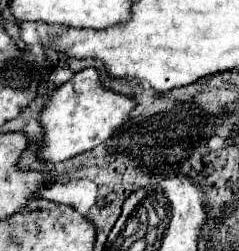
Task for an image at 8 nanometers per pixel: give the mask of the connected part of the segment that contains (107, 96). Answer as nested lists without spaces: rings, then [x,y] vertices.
[[[84,68],[74,74],[72,80],[64,82],[56,88],[56,92],[48,98],[40,122],[46,130],[44,146],[40,148],[40,158],[50,162],[62,162],[76,154],[88,152],[108,140],[116,130],[120,130],[128,120],[130,112],[136,108],[136,98],[104,88],[102,74],[96,68]]]

